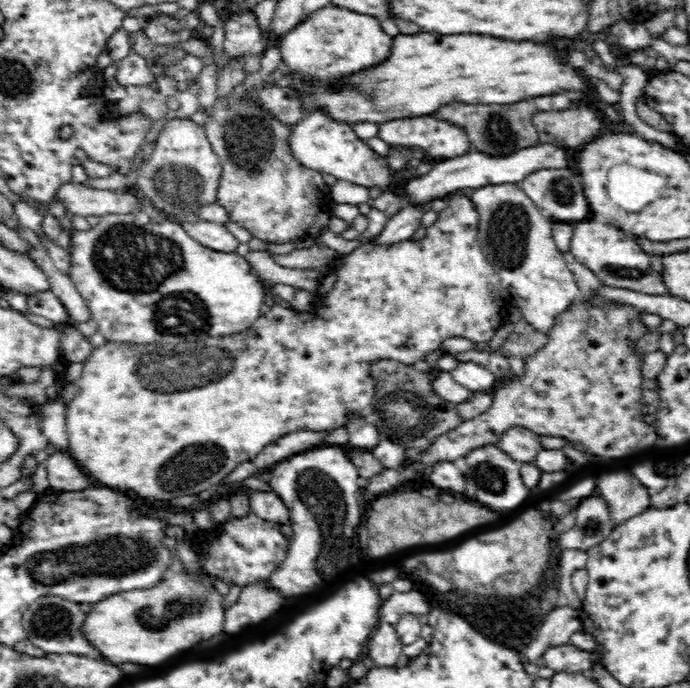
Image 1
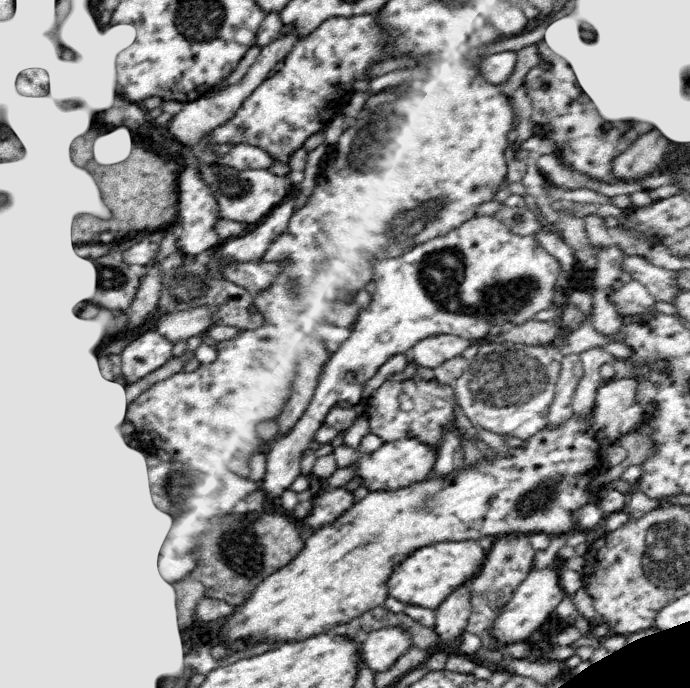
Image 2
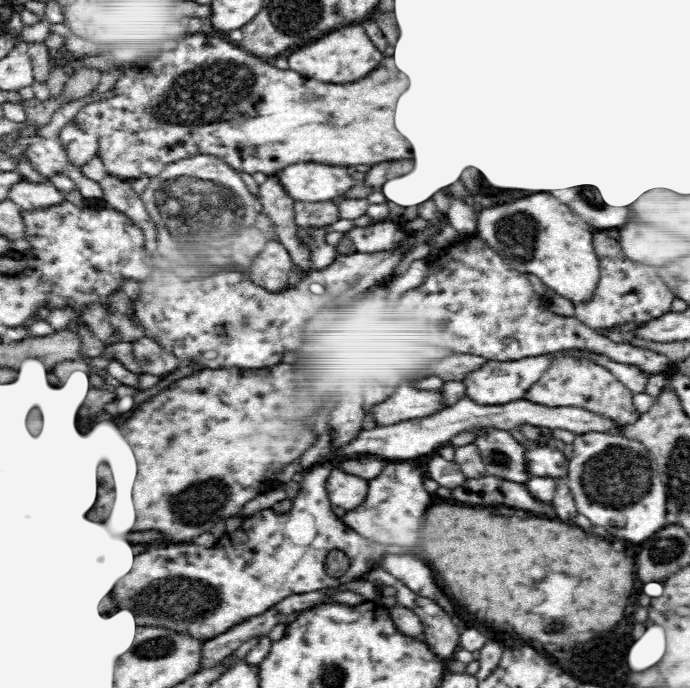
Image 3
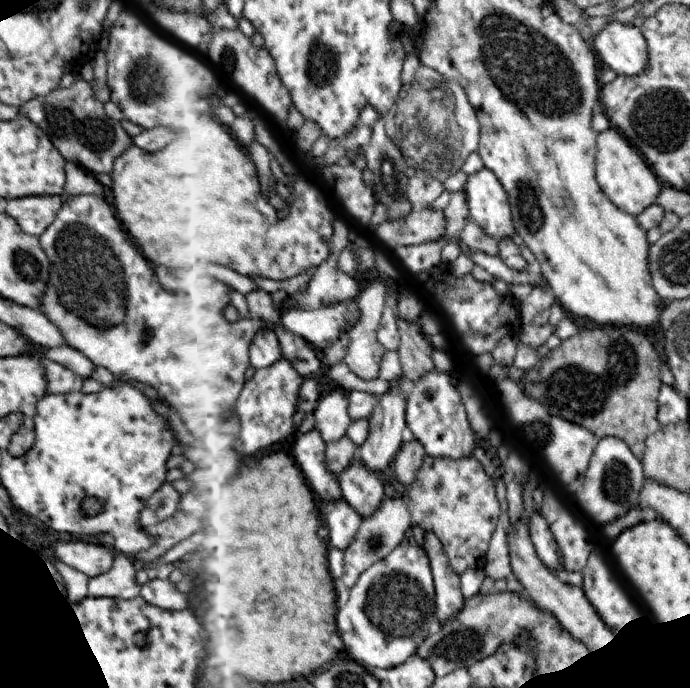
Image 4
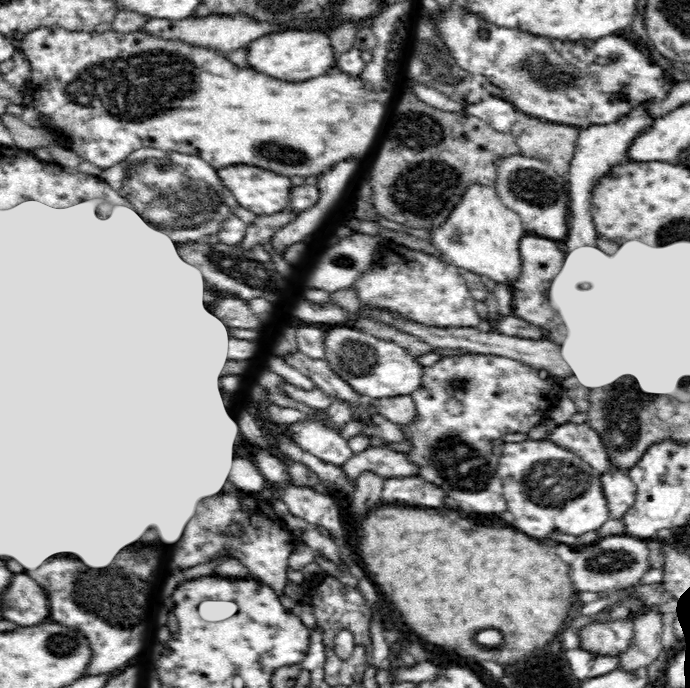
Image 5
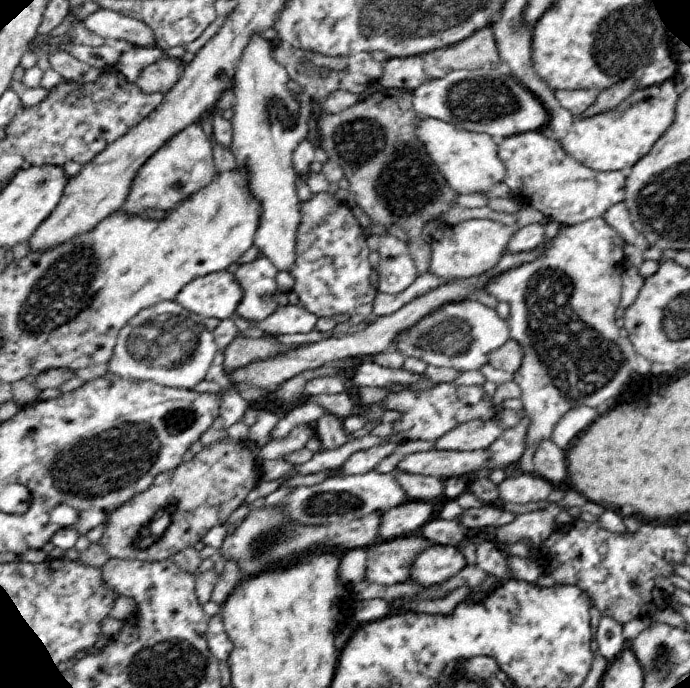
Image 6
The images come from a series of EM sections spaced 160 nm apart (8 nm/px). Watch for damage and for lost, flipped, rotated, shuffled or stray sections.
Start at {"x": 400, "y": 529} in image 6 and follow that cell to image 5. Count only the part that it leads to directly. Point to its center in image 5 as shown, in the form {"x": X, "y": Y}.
{"x": 242, "y": 472}

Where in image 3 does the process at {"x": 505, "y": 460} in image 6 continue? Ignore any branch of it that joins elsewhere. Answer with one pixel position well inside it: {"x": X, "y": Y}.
{"x": 544, "y": 461}

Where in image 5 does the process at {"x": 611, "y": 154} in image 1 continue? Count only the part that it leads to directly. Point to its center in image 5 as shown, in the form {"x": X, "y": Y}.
{"x": 661, "y": 211}

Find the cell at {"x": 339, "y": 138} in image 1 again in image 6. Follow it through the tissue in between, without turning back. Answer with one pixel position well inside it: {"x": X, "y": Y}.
{"x": 217, "y": 295}

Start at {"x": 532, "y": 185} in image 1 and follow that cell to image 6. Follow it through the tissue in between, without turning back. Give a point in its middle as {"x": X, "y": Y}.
{"x": 490, "y": 101}

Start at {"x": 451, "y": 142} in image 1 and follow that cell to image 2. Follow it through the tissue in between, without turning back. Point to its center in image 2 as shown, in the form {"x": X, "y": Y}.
{"x": 331, "y": 503}

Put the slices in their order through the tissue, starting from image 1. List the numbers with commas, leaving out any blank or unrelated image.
1, 2, 3, 4, 5, 6

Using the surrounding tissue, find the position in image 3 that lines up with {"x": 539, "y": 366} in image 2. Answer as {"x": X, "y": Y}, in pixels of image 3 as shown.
{"x": 166, "y": 207}

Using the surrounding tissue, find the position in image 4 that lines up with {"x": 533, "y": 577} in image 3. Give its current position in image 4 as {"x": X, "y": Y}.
{"x": 266, "y": 569}

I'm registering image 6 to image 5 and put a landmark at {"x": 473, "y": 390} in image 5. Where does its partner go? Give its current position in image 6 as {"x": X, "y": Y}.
{"x": 560, "y": 294}

